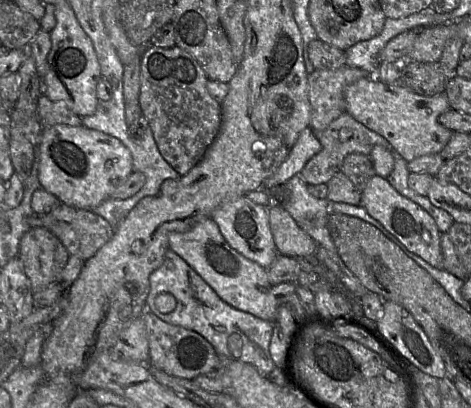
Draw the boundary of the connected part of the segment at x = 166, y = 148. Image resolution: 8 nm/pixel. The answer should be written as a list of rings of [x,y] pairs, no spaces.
[[[149,45],[142,50],[139,104],[161,155],[181,176],[189,173],[202,160],[221,128],[222,105],[210,95],[208,80],[199,62],[177,45],[173,48]]]

